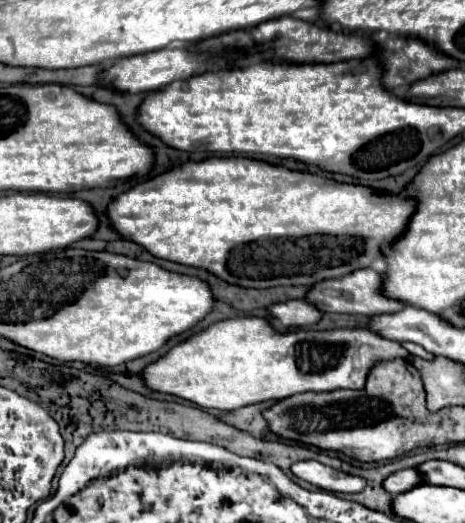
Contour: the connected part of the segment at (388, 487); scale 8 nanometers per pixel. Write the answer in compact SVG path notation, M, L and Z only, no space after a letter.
M404 469L404 471L396 471L392 475L388 475L382 483L384 491L388 491L390 495L398 495L402 491L410 491L412 487L420 485L420 477L418 471L414 469Z

